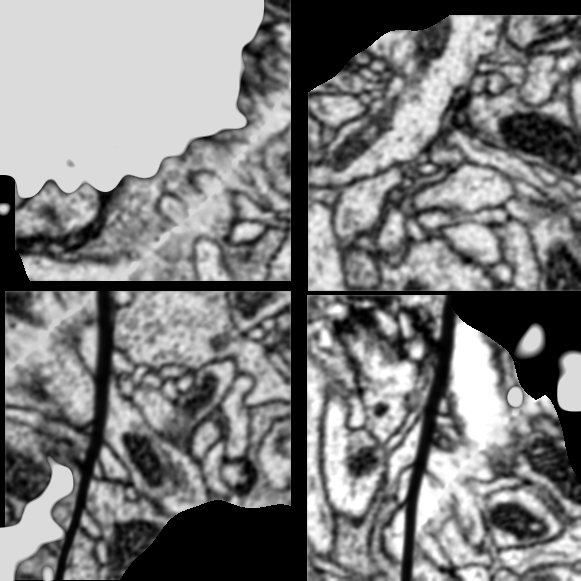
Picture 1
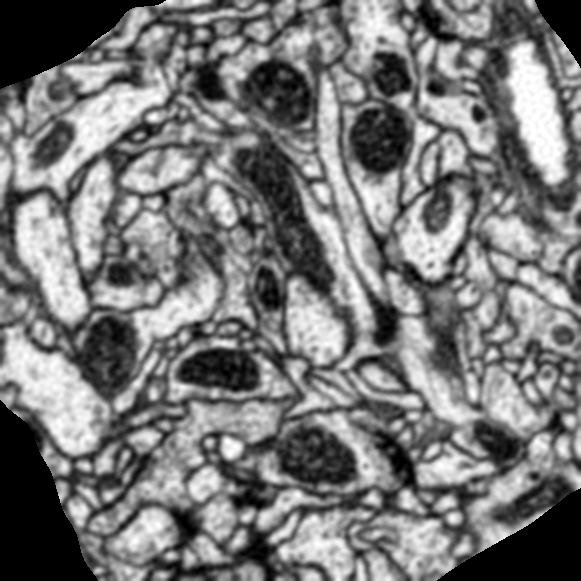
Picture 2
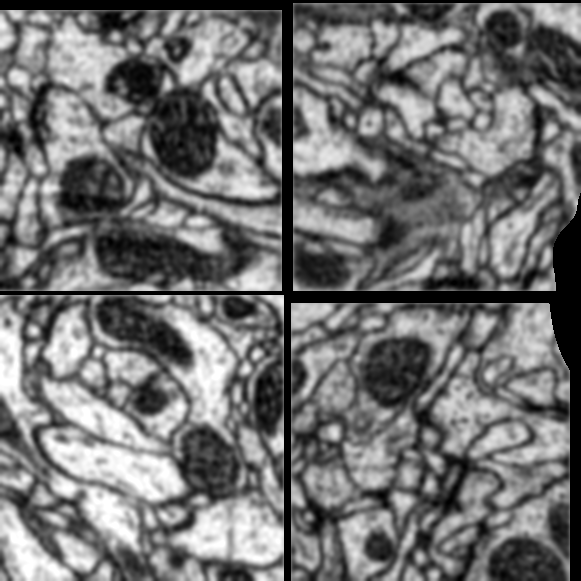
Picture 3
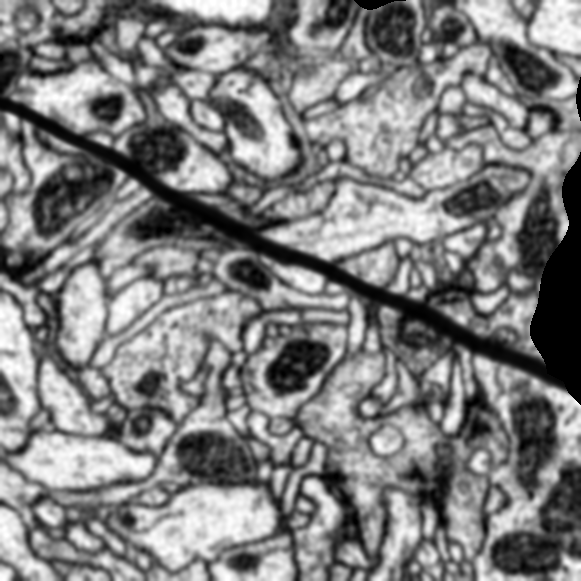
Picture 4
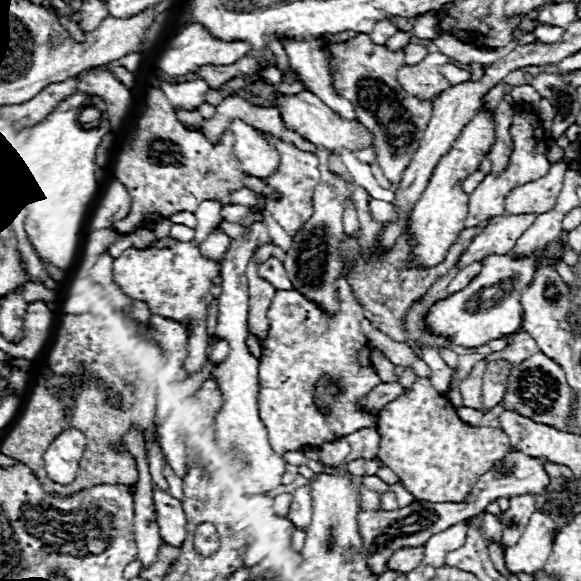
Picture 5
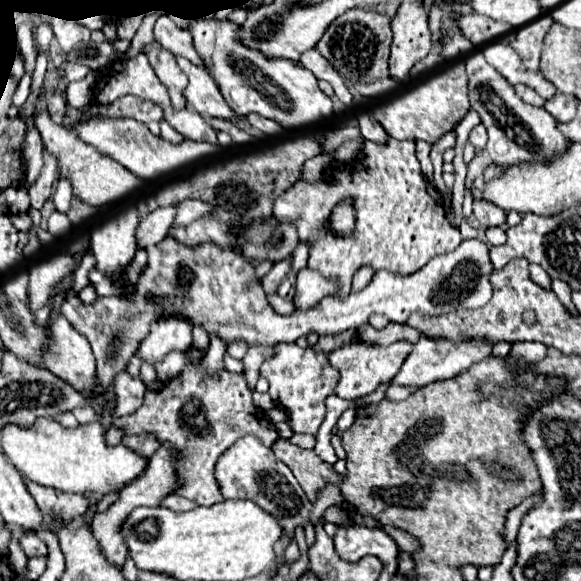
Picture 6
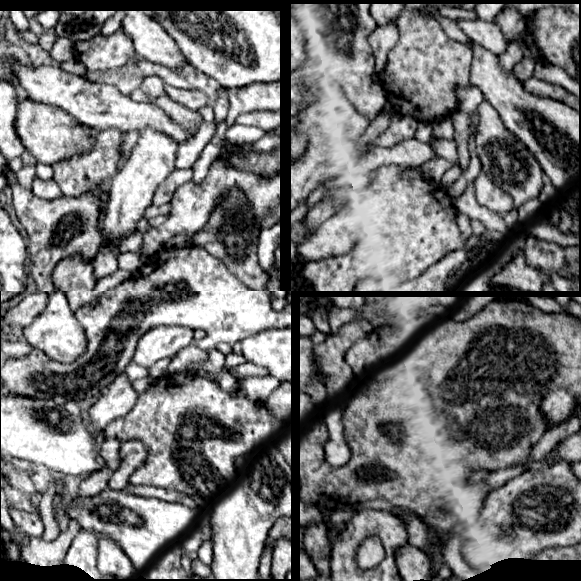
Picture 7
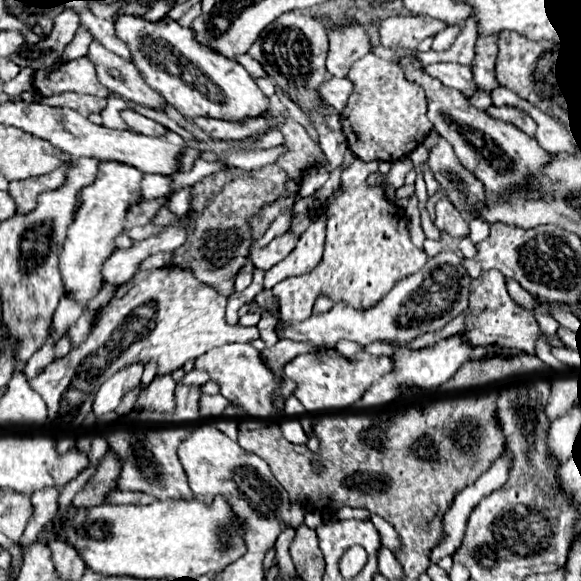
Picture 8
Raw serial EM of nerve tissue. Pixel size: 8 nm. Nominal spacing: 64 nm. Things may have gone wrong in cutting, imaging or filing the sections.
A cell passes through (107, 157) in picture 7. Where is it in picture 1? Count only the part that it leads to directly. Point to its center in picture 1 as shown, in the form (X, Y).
(541, 76)

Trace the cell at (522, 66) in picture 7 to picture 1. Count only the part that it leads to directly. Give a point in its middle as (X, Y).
(208, 432)

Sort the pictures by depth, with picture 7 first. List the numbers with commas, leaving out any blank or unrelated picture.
7, 8, 6, 5, 1, 4, 2, 3

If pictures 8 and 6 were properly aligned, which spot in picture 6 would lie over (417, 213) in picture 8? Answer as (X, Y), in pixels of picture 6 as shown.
(453, 195)

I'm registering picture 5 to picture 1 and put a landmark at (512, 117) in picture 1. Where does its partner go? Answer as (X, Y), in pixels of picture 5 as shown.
(381, 81)

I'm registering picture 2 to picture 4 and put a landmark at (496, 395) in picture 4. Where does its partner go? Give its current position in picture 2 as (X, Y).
(293, 558)

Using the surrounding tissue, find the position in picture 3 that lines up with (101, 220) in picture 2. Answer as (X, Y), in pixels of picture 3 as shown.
(82, 397)

